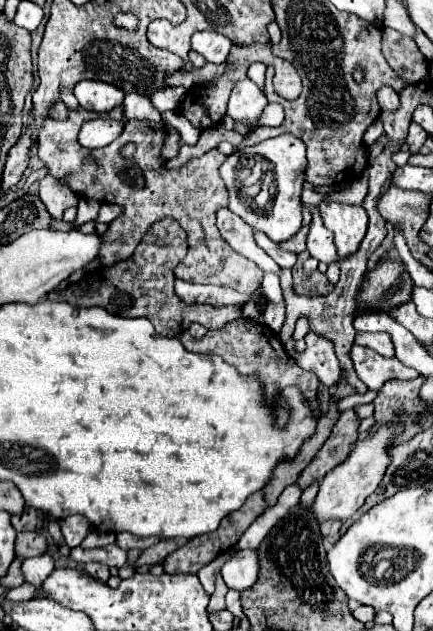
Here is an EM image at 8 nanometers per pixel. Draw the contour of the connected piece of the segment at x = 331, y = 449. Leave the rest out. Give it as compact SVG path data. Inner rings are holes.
M347 409L341 413L341 417L331 433L331 439L327 439L327 443L321 447L317 457L305 469L305 473L301 473L299 485L303 489L307 485L311 485L313 481L323 479L333 467L337 467L339 463L343 463L347 459L353 443L357 441L359 423L361 423L361 419L357 417L355 409Z

